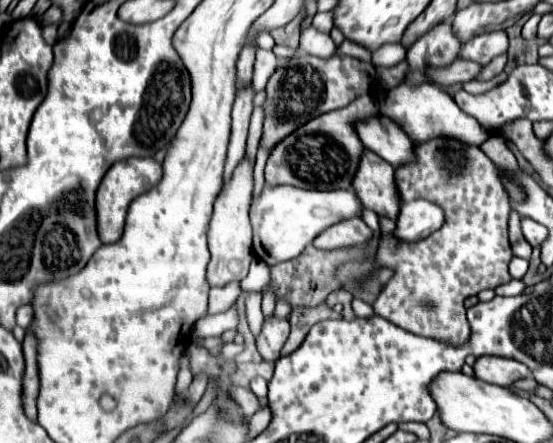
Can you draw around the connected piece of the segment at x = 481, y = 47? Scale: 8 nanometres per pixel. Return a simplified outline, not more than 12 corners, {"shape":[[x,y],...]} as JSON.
{"shape":[[503,30],[469,40],[461,58],[481,66],[509,48]]}

